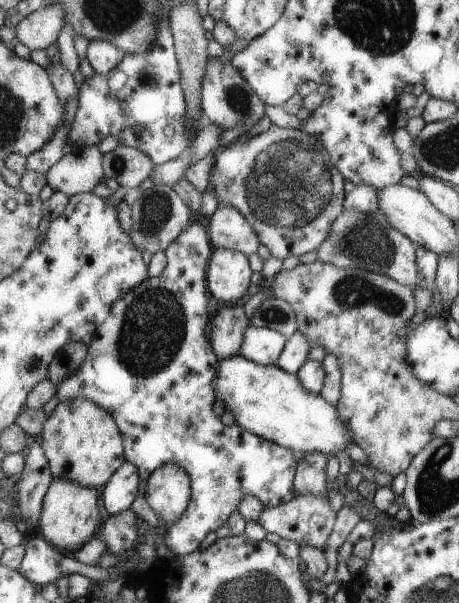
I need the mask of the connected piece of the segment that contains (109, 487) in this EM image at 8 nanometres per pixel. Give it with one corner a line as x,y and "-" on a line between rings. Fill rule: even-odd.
125,459
100,489
103,493
101,503
104,504
105,513
112,515
130,508
138,489
139,470

